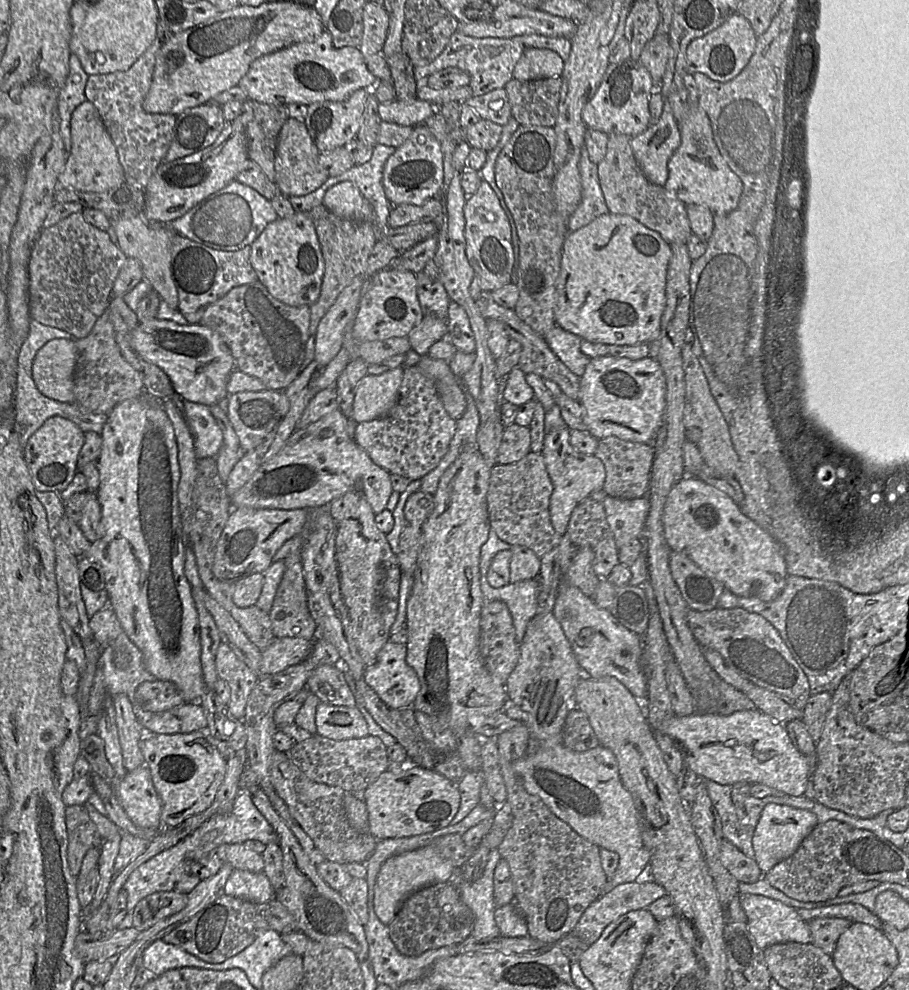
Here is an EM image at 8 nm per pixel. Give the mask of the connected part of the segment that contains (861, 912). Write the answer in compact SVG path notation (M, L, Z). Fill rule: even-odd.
M854 903L837 904L837 905L820 907L815 909L799 908L796 911L801 917L801 919L805 922L809 922L816 918L845 918L853 921L854 923L863 923L863 924L870 925L870 921L874 920L874 915L879 919L879 917L875 914L875 912L869 911L862 905L854 904Z

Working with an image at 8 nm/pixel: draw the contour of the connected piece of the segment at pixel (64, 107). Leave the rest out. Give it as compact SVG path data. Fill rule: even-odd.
M72 54L70 55L70 60L69 60L69 73L65 82L65 85L63 86L63 88L61 89L58 99L57 99L57 110L58 110L58 118L59 118L59 124L60 124L60 131L61 134L63 136L64 139L64 143L65 143L65 148L67 151L67 156L68 156L68 152L71 148L71 138L70 138L70 120L71 120L71 115L73 113L73 111L84 101L86 101L86 97L85 97L85 86L87 83L87 79L88 79L89 75L84 71L84 69L81 66L81 63L79 61L79 59Z

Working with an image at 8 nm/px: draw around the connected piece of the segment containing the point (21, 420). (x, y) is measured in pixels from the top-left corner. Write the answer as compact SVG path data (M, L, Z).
M32 320L30 322L29 333L19 349L17 356L17 376L16 388L13 400L13 429L20 439L20 449L23 452L29 438L51 417L59 416L75 423L82 431L102 432L103 426L108 418L108 414L99 412L83 412L76 404L68 404L52 400L44 396L36 387L32 377L32 365L38 350L47 342L54 339L76 339L68 332L45 326Z

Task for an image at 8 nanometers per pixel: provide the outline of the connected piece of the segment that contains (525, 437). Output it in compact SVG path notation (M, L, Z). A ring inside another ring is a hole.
M512 423L506 426L499 447L497 463L511 464L523 459L530 452L531 436L528 426Z

